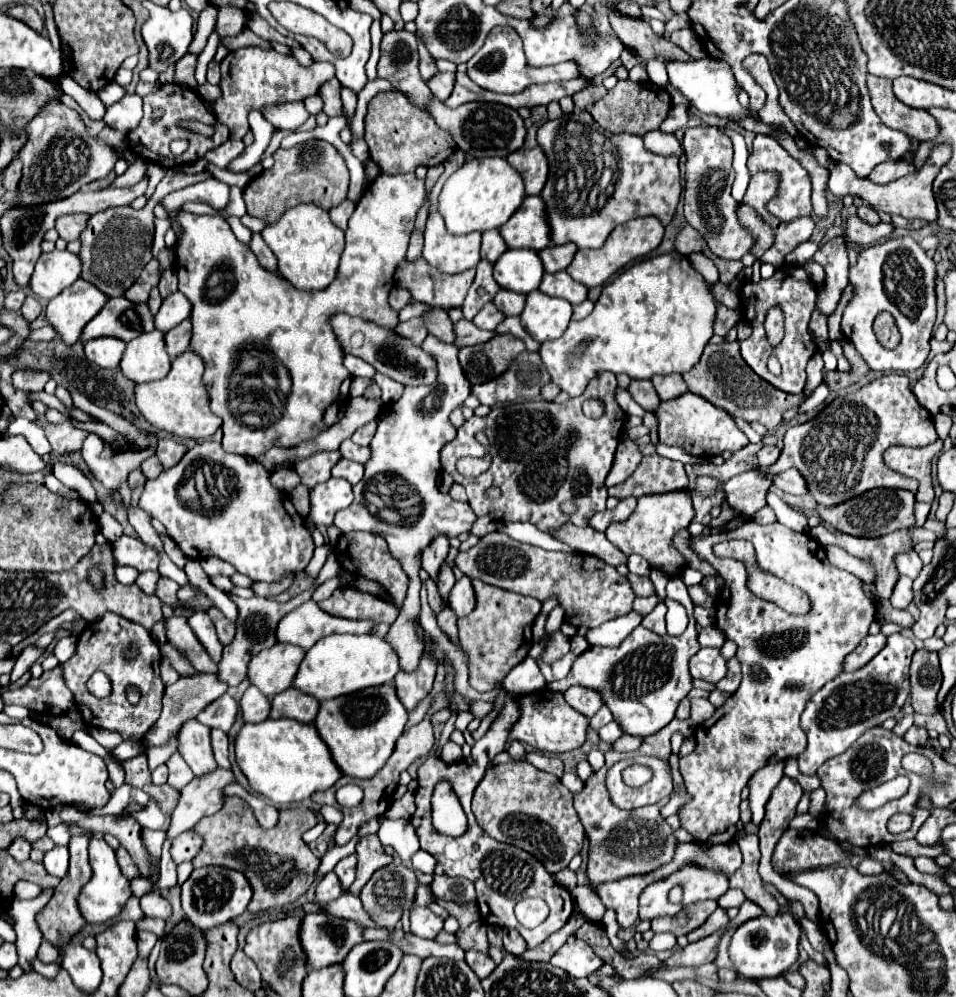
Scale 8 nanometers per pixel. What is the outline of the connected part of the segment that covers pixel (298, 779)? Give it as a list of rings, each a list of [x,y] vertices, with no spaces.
[[[266,719],[262,723],[250,725],[246,723],[234,741],[236,747],[236,763],[242,769],[242,773],[248,779],[248,785],[252,791],[268,797],[274,805],[290,805],[300,803],[308,799],[314,791],[324,791],[336,783],[336,779],[342,775],[336,763],[332,763],[330,751],[326,743],[320,739],[314,725],[304,725],[296,719]]]

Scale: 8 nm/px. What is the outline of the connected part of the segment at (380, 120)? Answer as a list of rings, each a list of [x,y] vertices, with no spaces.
[[[400,91],[378,93],[368,103],[366,143],[370,147],[370,159],[380,167],[382,173],[388,175],[410,173],[420,165],[432,167],[444,163],[456,151],[456,143],[448,131],[438,127],[430,113],[410,107],[406,95]]]

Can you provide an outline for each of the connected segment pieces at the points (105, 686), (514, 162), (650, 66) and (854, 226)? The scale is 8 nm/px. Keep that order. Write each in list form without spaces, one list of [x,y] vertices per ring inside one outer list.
[[[96,671],[96,673],[88,679],[86,685],[88,685],[88,691],[90,691],[92,695],[96,695],[96,697],[108,697],[110,691],[112,691],[112,683],[110,683],[108,675],[106,675],[106,673],[100,673],[100,671]]]
[[[540,147],[518,149],[506,159],[516,171],[520,171],[524,185],[526,185],[526,195],[540,195],[548,177],[548,161],[544,153],[540,151]]]
[[[648,61],[646,63],[646,71],[648,71],[648,79],[656,85],[664,85],[668,81],[668,75],[666,75],[666,67],[662,61]]]
[[[856,215],[848,217],[846,237],[848,237],[848,241],[852,241],[852,243],[856,243],[860,247],[868,247],[868,245],[874,245],[876,241],[884,241],[892,233],[894,233],[894,225],[892,223],[868,225],[860,217],[856,217]]]

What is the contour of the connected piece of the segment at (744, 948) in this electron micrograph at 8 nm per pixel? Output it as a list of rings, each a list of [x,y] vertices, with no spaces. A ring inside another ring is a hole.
[[[792,911],[788,913],[778,913],[774,917],[760,915],[756,919],[750,919],[742,923],[730,941],[728,955],[730,961],[734,963],[736,971],[752,981],[766,979],[766,977],[778,977],[786,975],[796,963],[798,963],[798,945],[800,945],[800,921]]]

